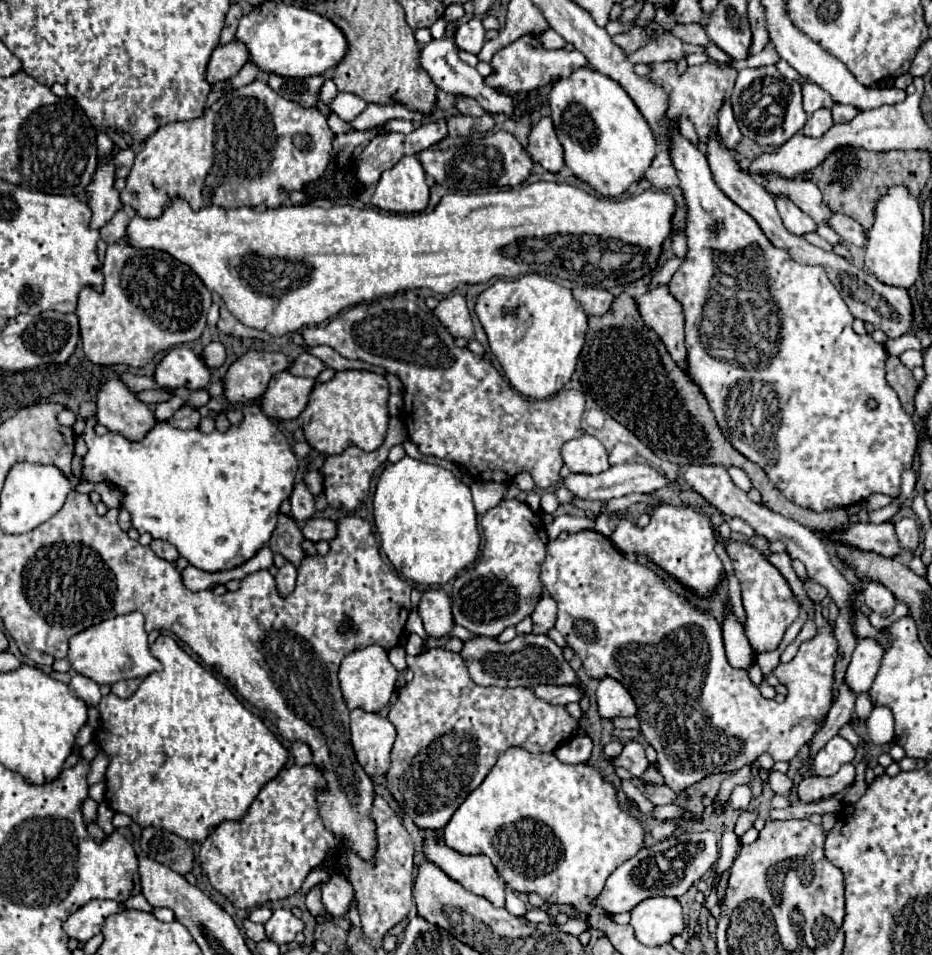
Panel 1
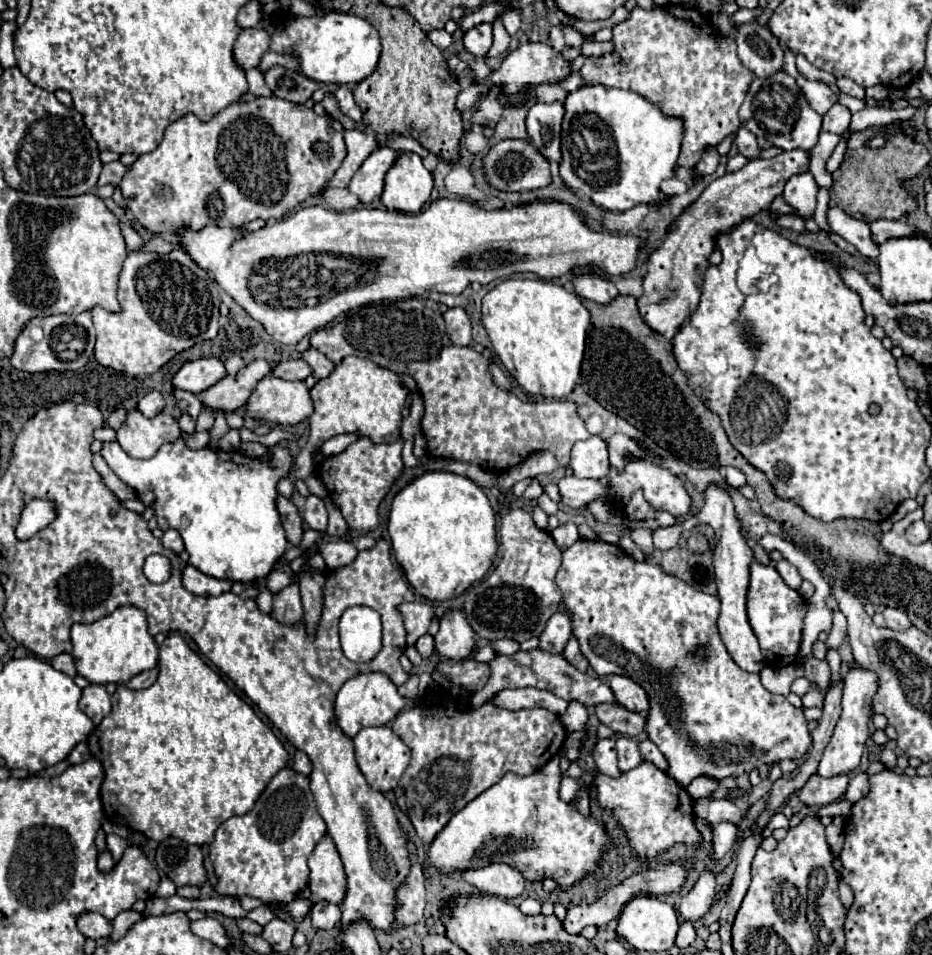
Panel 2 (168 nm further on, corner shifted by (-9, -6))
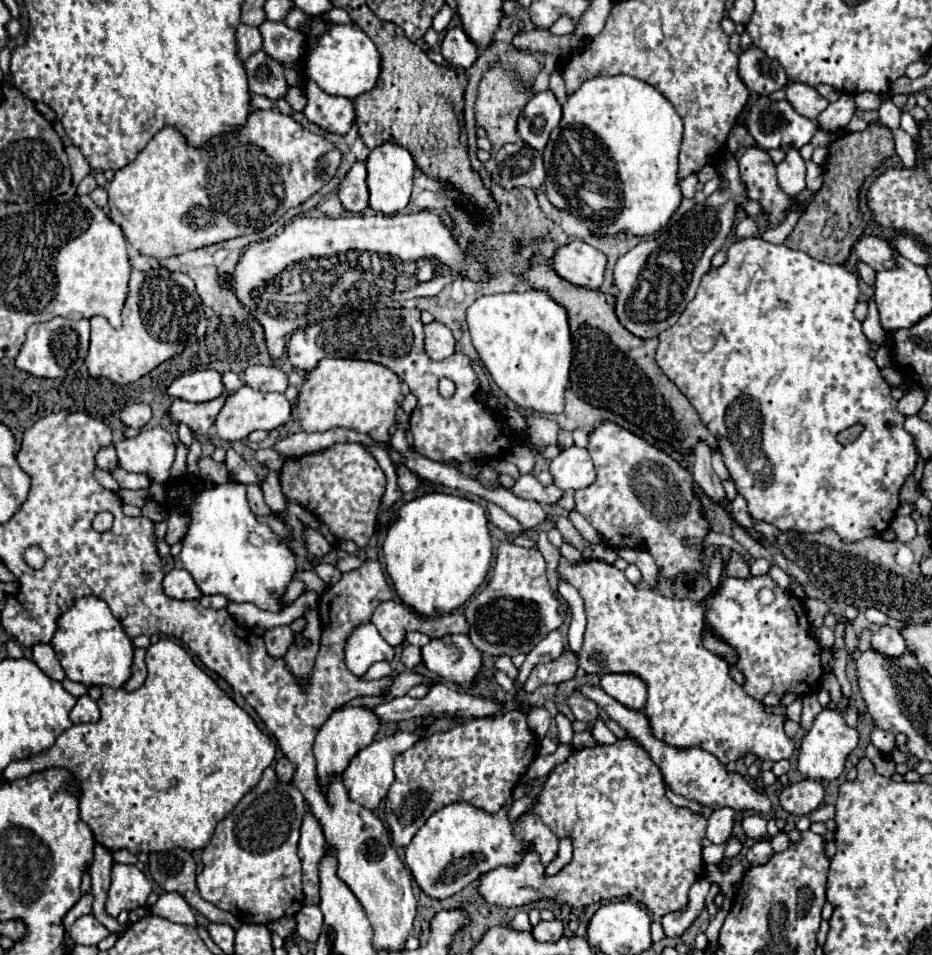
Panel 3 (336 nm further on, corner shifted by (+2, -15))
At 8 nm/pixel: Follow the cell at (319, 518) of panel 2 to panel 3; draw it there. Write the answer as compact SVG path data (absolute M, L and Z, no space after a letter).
M305 527L305 545L313 557L325 557L333 551L331 543L319 531L315 531L311 527Z

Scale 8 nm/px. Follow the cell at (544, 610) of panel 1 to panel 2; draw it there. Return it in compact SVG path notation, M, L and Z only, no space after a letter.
M556 612L548 622L544 632L540 634L540 648L548 652L560 654L570 638L570 618L564 612Z

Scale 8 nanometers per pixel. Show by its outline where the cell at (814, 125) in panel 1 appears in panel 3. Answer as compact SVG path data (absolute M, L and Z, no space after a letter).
M843 93L837 101L829 103L829 107L817 117L817 123L819 123L819 127L823 127L825 131L845 129L853 115L855 115L855 101L853 101L853 95Z

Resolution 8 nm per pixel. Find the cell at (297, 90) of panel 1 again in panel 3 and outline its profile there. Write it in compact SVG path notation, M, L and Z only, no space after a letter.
M263 49L245 59L245 69L249 77L251 93L265 95L273 101L287 95L287 81L283 75L283 65L271 59Z

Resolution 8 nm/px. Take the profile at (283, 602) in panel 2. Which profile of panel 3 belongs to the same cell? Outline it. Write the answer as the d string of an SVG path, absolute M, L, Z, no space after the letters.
M283 625L283 627L273 627L273 629L265 631L263 639L265 639L265 647L267 647L269 655L279 659L279 657L285 657L289 643L293 643L293 633L287 625Z

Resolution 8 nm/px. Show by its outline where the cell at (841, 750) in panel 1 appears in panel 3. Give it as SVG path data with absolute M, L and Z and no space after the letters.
M824 710L813 719L811 729L801 739L799 749L799 771L807 779L833 781L841 775L847 755L857 747L857 731L845 725L845 717L839 711Z

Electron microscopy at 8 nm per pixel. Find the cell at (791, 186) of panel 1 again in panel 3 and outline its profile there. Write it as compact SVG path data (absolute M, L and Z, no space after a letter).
M879 237L859 239L855 243L855 253L863 263L871 265L875 271L897 267L897 251L893 251L893 247L889 247L889 243Z

